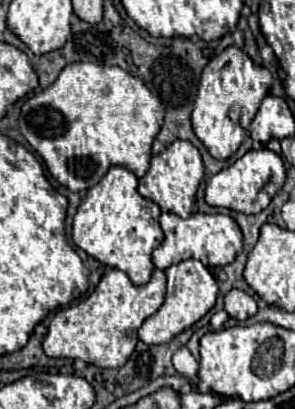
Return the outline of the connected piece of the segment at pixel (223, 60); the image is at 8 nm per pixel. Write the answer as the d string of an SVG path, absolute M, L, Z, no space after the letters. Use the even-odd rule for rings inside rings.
M227 47L221 55L213 57L205 65L197 87L197 97L193 103L191 123L195 135L215 159L227 159L239 149L249 129L249 123L253 121L272 83L272 74L265 67L251 61L237 47Z

